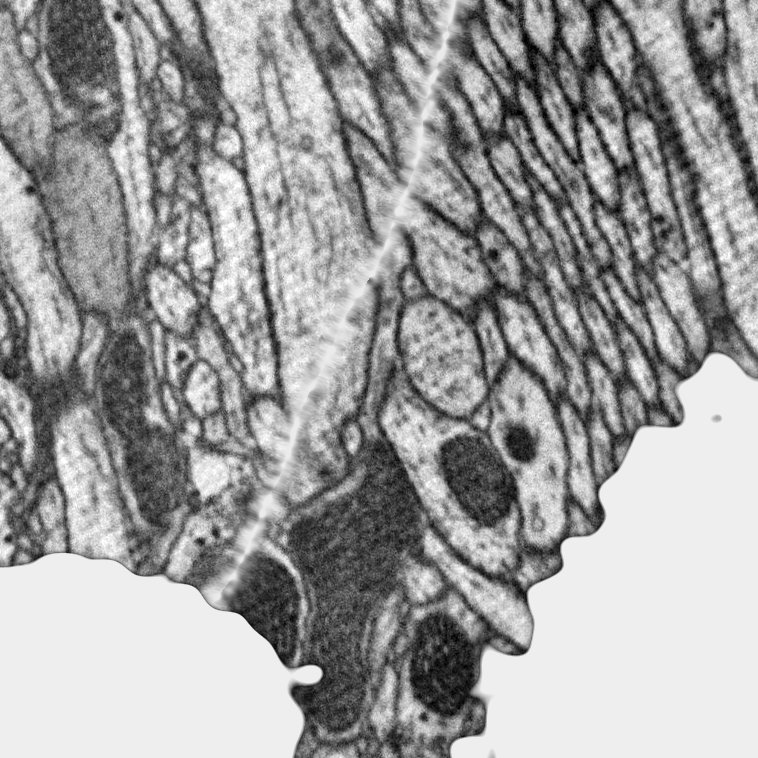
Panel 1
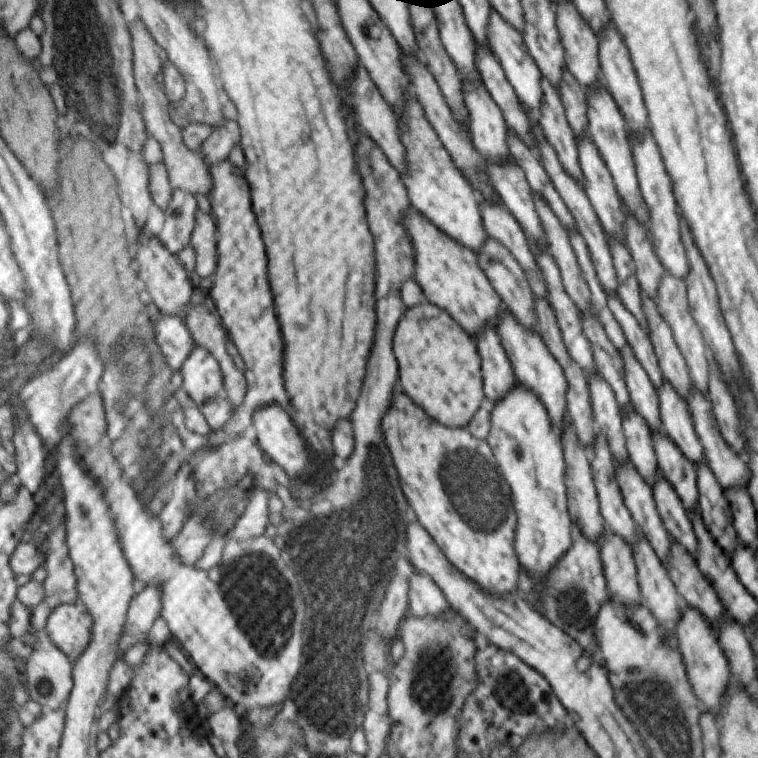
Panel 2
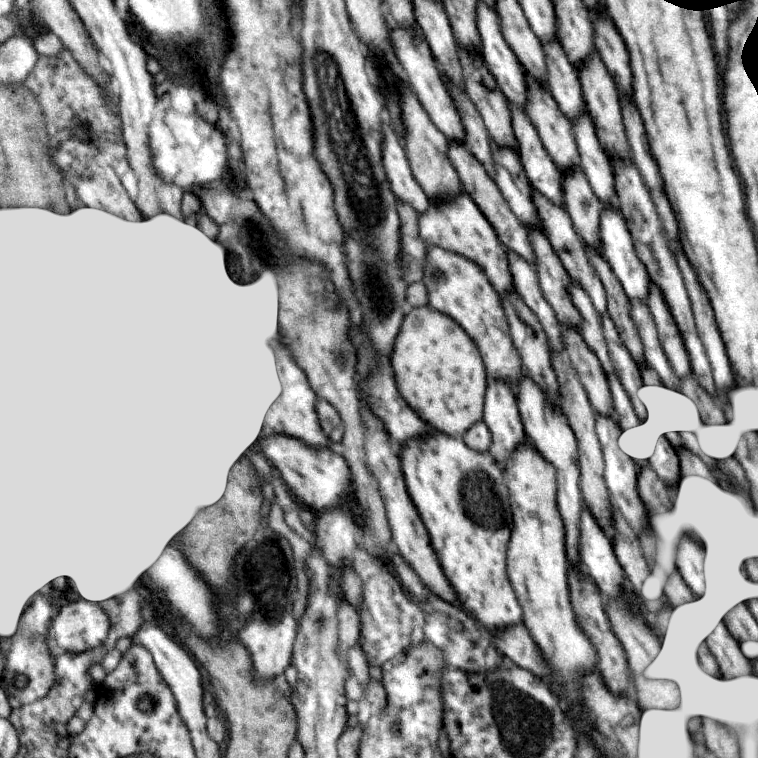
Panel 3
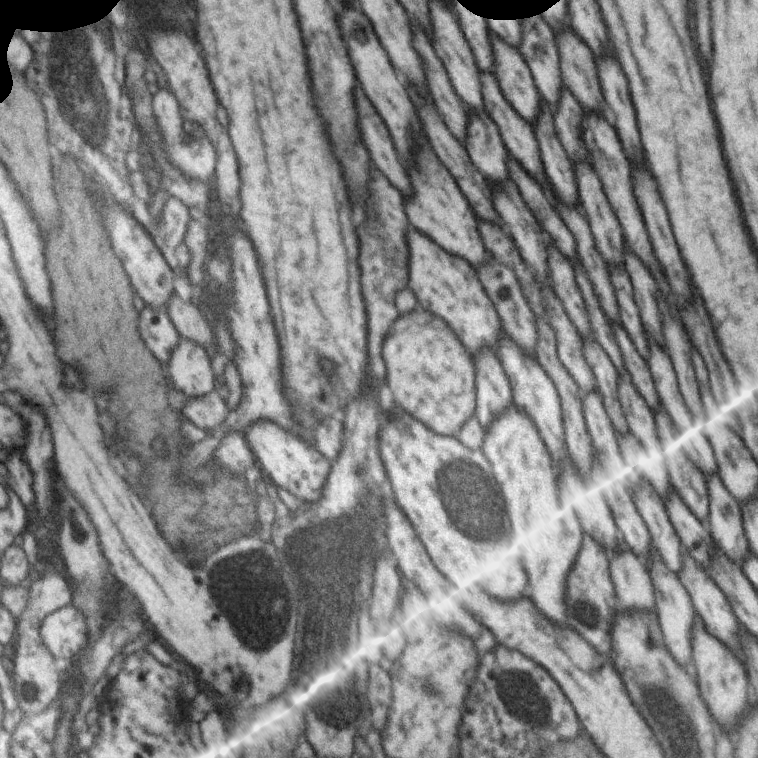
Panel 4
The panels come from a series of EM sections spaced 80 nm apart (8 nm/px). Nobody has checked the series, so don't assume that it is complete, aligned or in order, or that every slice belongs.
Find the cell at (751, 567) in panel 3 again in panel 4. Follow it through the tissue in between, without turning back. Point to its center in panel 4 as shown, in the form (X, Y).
(754, 515)

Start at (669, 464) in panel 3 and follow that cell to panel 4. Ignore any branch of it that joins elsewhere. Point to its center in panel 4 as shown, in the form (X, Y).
(639, 419)

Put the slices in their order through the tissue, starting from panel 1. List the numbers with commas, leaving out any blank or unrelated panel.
1, 2, 4, 3

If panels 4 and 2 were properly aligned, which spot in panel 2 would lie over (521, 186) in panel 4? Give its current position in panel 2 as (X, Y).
(529, 181)

